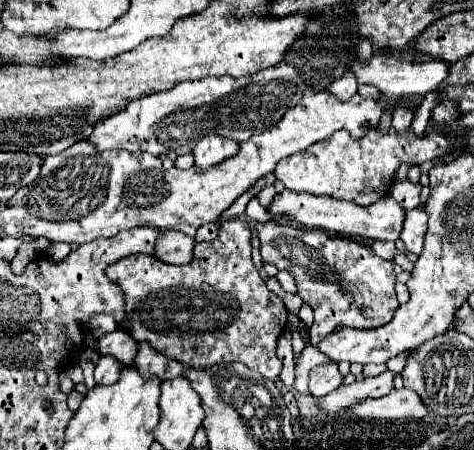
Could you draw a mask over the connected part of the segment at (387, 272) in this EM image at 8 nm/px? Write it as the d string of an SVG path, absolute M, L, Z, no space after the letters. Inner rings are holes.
M258 221L254 223L254 231L260 239L262 261L280 271L288 271L298 285L298 295L314 309L314 325L310 329L312 341L320 341L336 325L372 329L386 325L394 316L398 309L394 293L394 261L380 259L370 247L358 241L330 237L328 233L314 229Z

